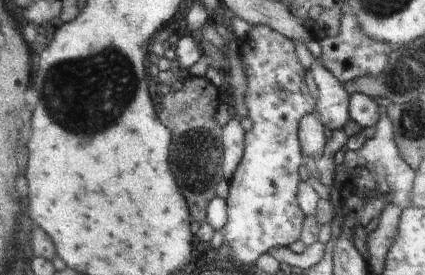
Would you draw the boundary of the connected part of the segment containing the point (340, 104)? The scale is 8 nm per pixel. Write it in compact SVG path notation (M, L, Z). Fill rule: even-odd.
M306 36L303 40L306 48L312 54L310 70L314 76L318 89L320 90L320 100L317 102L317 109L322 116L322 120L328 122L328 128L343 128L344 124L350 120L349 115L349 94L338 82L331 72L324 66L322 47L320 38L316 36Z

